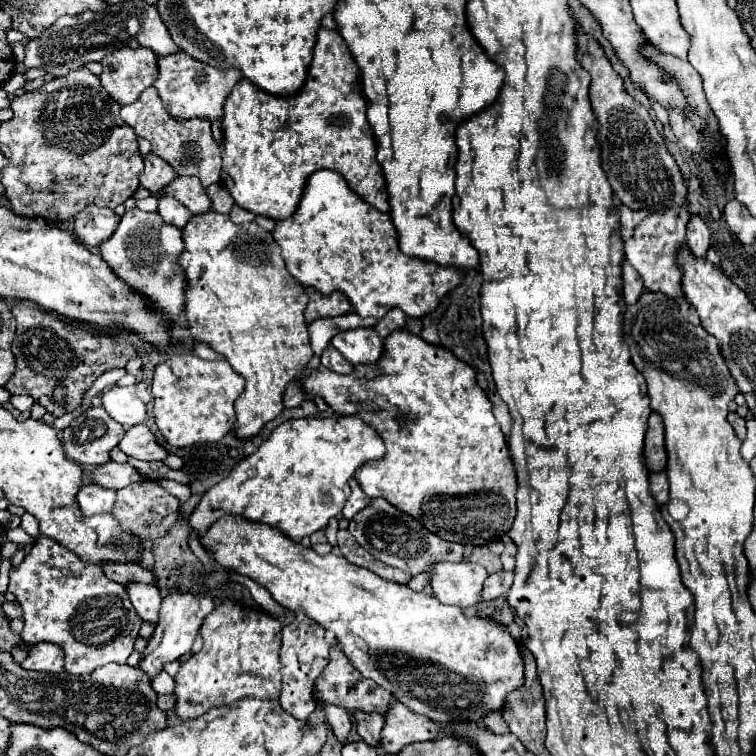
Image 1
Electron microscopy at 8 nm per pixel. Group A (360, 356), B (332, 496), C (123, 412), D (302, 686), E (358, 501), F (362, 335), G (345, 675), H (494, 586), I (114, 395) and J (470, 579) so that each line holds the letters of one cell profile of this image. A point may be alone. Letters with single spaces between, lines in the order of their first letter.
A F
B
C I
D
E
G
H
J

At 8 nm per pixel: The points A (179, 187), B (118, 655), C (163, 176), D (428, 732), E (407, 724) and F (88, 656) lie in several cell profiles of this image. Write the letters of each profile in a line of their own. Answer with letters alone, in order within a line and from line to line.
A
B F
C
D E

